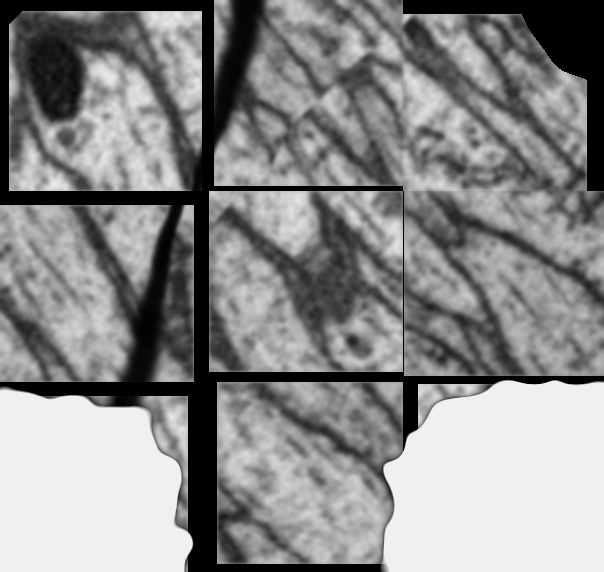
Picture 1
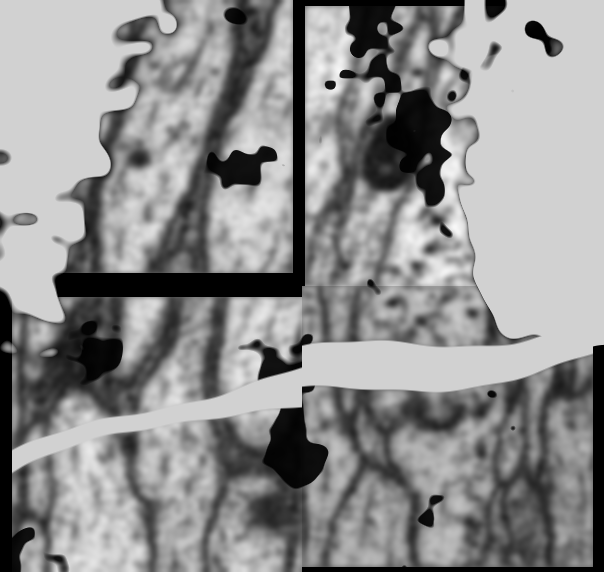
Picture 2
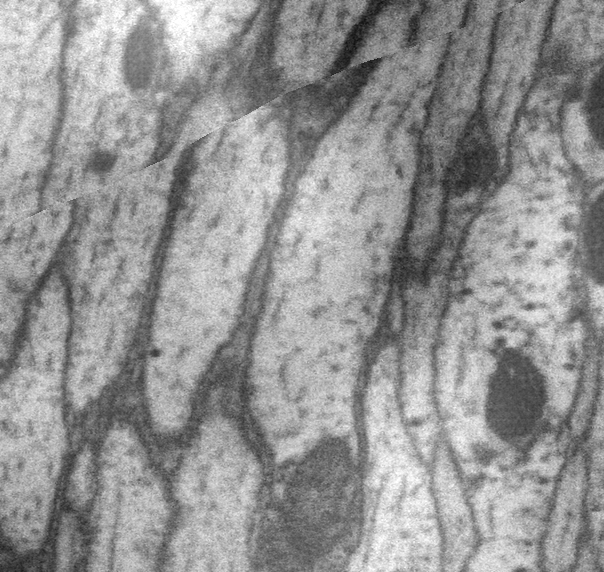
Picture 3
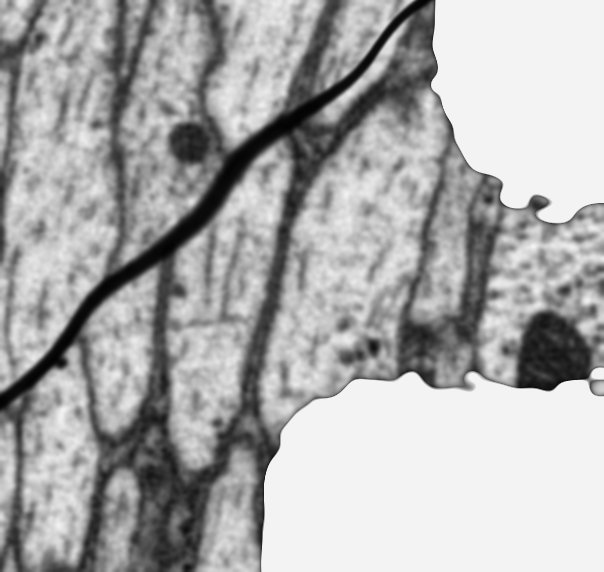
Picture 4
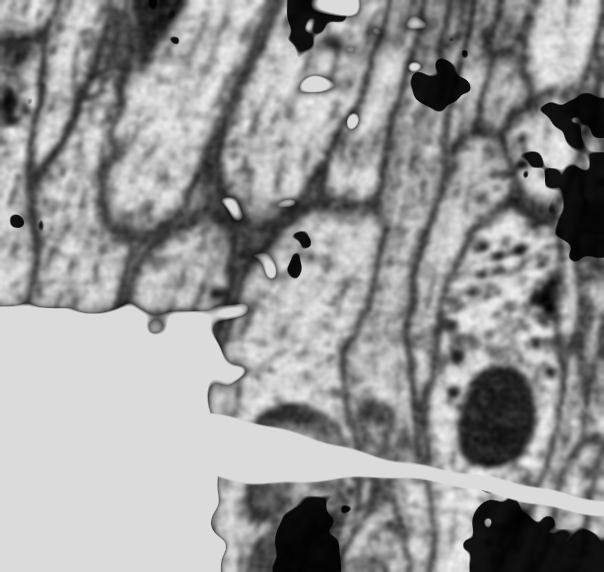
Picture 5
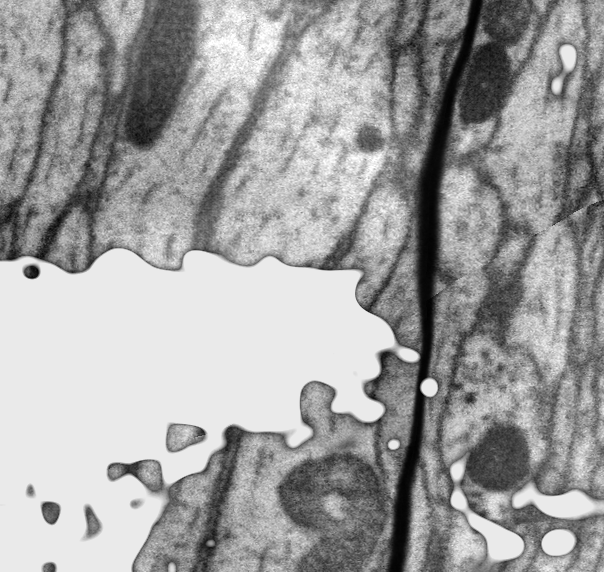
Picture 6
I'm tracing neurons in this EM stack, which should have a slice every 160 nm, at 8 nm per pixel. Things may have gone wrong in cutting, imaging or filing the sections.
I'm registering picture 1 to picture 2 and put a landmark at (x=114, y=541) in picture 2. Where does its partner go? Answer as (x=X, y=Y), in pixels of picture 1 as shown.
(x=364, y=529)

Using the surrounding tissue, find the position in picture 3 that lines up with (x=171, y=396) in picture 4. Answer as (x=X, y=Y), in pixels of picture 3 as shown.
(x=134, y=430)

